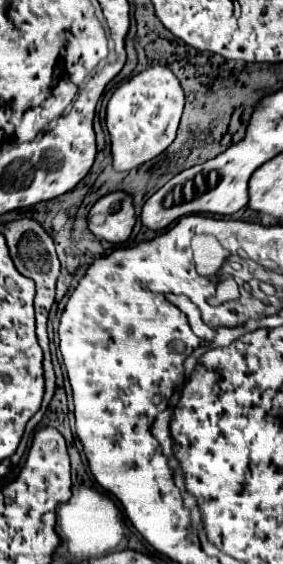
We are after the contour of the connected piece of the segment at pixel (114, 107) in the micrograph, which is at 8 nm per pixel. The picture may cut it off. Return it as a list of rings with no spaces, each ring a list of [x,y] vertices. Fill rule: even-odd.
[[[164,65],[148,67],[136,73],[124,85],[120,85],[110,97],[106,109],[106,127],[112,139],[114,169],[130,171],[158,157],[174,141],[182,109],[184,109],[184,91],[176,75]]]

